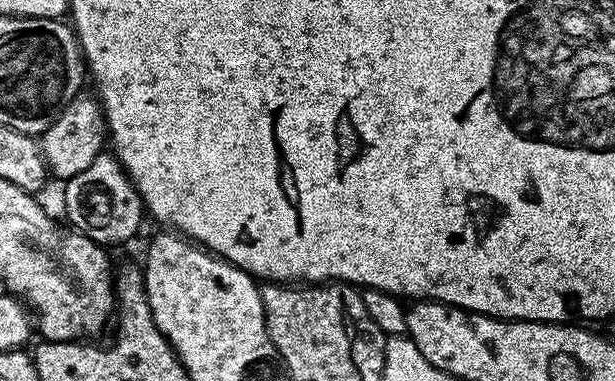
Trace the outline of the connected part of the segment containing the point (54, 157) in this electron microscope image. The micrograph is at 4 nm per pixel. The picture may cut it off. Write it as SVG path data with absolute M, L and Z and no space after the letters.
M79 93L67 106L61 110L60 117L53 122L46 131L42 131L39 136L39 146L41 155L45 158L45 166L48 174L53 175L60 181L67 181L91 161L95 161L97 155L102 154L107 143L107 128L105 126L105 115L101 112L100 102L92 94Z

